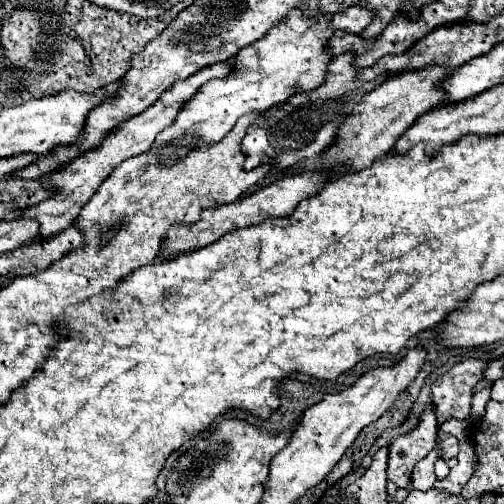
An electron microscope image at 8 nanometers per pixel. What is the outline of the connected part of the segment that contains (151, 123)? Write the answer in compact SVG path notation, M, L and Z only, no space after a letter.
M226 60L226 62L216 62L212 66L202 68L200 72L192 74L190 78L176 82L172 88L168 88L168 92L164 92L156 104L152 104L150 108L146 108L142 114L132 116L130 120L126 120L124 124L116 126L112 132L108 132L108 136L102 140L102 144L94 150L84 152L82 156L74 158L64 170L52 172L48 174L44 180L48 180L48 184L56 184L56 188L60 188L60 192L36 206L30 206L24 210L24 216L32 216L36 220L40 220L40 228L44 228L44 238L50 238L58 232L62 232L64 228L68 228L80 214L80 210L86 206L86 202L96 194L96 188L100 188L100 184L108 178L108 174L122 164L124 160L142 154L146 150L150 150L150 146L154 144L156 136L166 130L168 126L172 126L172 122L176 120L176 114L180 112L180 108L200 90L202 84L210 82L210 80L224 80L230 74L234 74L234 60Z

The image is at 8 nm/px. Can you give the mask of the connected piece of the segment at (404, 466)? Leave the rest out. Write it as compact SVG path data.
M428 404L420 414L418 424L404 436L396 438L390 444L390 458L388 458L388 480L394 482L398 488L410 486L410 474L418 460L426 458L426 454L436 444L438 432L438 418L436 406Z

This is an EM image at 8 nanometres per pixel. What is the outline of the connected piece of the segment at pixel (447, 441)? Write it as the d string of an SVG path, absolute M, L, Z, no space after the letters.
M442 434L442 458L444 460L454 458L458 454L458 448L460 448L460 444L458 444L458 440L454 436Z

